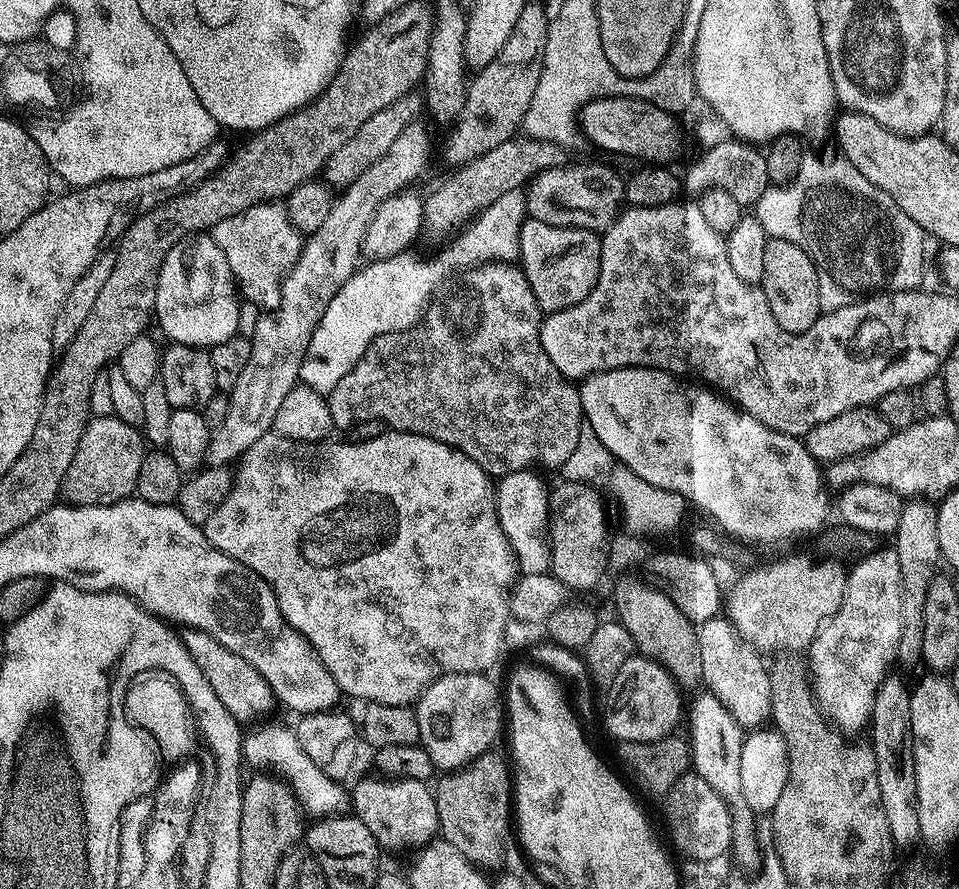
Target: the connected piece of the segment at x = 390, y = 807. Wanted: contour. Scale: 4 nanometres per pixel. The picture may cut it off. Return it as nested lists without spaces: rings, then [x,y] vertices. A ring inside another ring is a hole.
[[[380,774],[364,776],[350,788],[351,811],[374,834],[381,849],[400,848],[406,844],[422,846],[440,831],[438,806],[433,789],[422,780],[395,780]]]

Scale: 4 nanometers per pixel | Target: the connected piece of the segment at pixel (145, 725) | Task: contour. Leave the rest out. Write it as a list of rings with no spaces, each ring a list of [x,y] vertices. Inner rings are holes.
[[[155,668],[154,670],[142,670],[142,674],[134,674],[124,695],[124,713],[132,727],[145,732],[156,744],[156,751],[161,761],[180,760],[195,750],[196,740],[198,744],[198,729],[196,718],[192,715],[192,707],[189,706],[184,696],[184,689],[178,686],[178,682],[169,672],[159,672]]]

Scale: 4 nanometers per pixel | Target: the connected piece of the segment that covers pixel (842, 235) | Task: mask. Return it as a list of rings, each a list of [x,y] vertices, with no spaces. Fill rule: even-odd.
[[[812,150],[805,151],[802,166],[798,166],[796,177],[789,184],[769,186],[766,194],[762,194],[762,198],[758,198],[758,202],[754,206],[754,215],[758,218],[758,222],[762,222],[766,234],[771,239],[785,240],[794,246],[798,246],[814,262],[818,274],[818,286],[820,287],[820,306],[824,312],[833,312],[842,306],[857,304],[860,300],[882,292],[911,292],[919,289],[921,287],[920,279],[924,276],[925,232],[920,229],[918,222],[914,222],[914,218],[902,214],[898,202],[894,202],[894,198],[890,198],[890,194],[886,194],[878,186],[874,186],[874,182],[866,182],[866,178],[862,178],[862,174],[858,174],[858,170],[854,170],[854,166],[850,166],[848,159],[835,151],[832,152],[824,152],[819,156],[818,153],[812,152]]]

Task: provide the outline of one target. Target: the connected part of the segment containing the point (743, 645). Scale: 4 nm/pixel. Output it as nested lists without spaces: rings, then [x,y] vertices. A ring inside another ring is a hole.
[[[719,615],[698,625],[698,655],[702,657],[702,684],[715,694],[722,704],[734,714],[734,718],[745,730],[755,730],[769,723],[770,674],[755,644],[744,639],[744,635],[732,625],[731,620]]]

